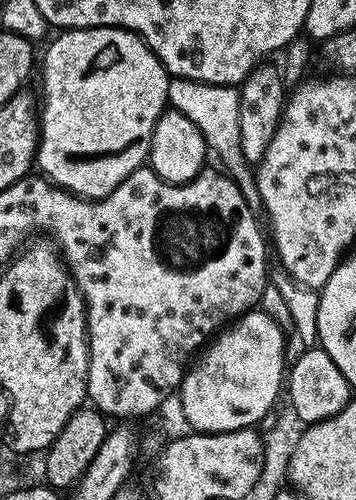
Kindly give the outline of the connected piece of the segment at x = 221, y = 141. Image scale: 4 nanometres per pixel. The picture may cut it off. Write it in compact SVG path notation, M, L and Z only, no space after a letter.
M173 79L168 86L168 103L175 111L186 114L194 126L203 134L213 153L220 155L220 160L225 164L236 185L240 189L248 188L248 192L256 187L256 177L245 163L242 142L242 127L239 121L240 94L236 88L219 88L213 84L196 84L192 80Z

